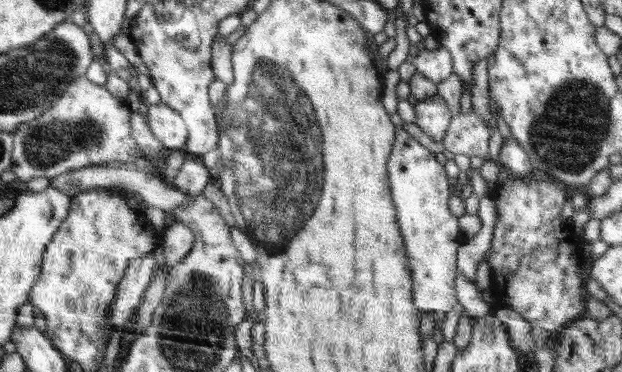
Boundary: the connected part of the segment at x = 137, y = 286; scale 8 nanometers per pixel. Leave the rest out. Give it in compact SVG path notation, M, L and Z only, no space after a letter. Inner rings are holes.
M153 252L130 261L110 306L108 321L112 326L112 332L119 330L123 332L124 324L133 316L135 308L141 304L145 289L151 284L158 266Z

